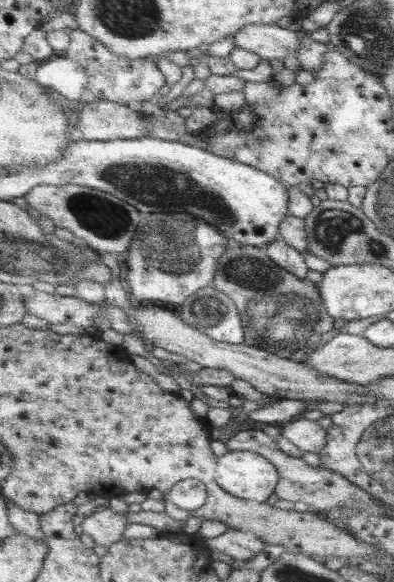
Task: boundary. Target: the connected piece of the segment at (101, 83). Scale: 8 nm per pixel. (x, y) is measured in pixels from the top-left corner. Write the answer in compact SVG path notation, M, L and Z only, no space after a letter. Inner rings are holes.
M75 30L71 33L71 43L70 50L66 55L61 56L74 59L87 69L90 75L87 87L90 97L139 107L147 101L155 101L155 95L161 94L161 89L169 84L161 66L150 58L121 57L108 45L98 41L95 37L91 37L83 30Z

